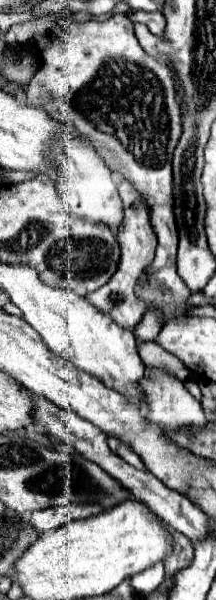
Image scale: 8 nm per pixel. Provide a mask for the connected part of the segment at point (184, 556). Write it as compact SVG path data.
M174 531L174 551L164 561L166 577L176 579L176 569L184 569L188 561L192 561L192 541L188 541L188 537L184 537L182 533Z

